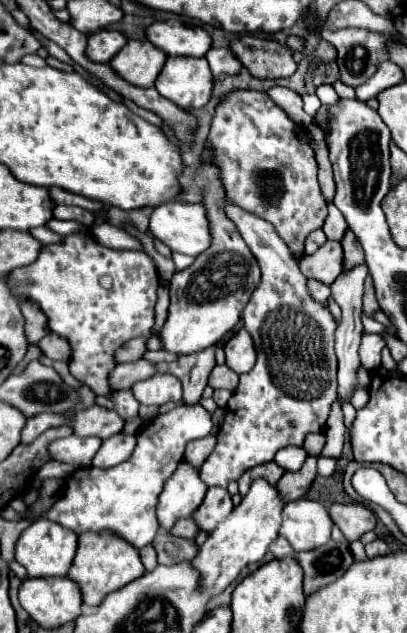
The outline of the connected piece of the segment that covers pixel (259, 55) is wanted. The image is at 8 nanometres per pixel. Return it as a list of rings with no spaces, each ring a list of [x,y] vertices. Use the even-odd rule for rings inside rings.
[[[234,36],[230,38],[230,50],[254,78],[276,80],[288,78],[296,72],[296,62],[290,48],[276,40],[258,36]]]

